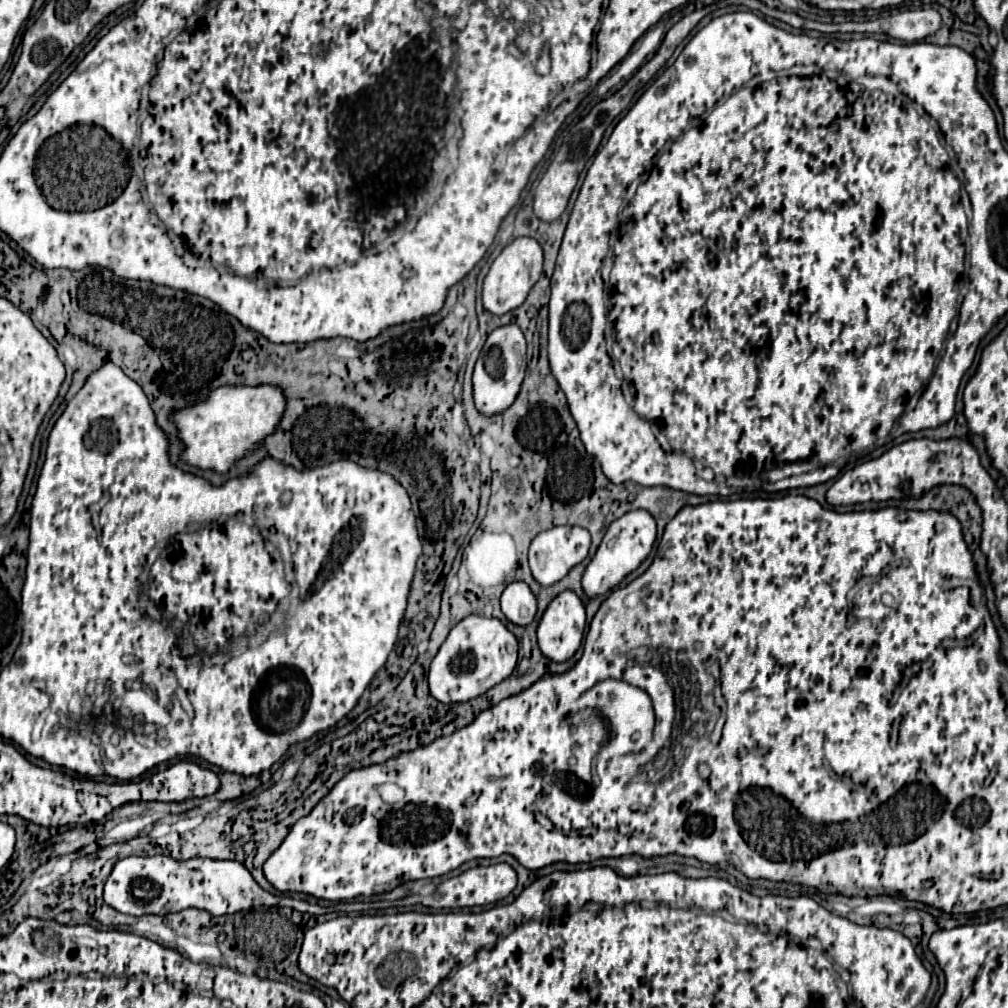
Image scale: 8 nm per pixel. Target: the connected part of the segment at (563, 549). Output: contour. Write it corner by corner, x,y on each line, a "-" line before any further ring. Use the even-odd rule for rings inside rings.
554,526
534,538
530,544
530,570
534,580
548,588
556,582
560,582
576,564
580,564
590,550
590,534
586,528
580,526

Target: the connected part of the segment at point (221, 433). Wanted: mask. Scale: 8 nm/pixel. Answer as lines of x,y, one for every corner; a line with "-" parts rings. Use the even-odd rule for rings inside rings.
224,386
210,392
206,402
172,414
180,430
180,438
186,444
182,460
198,468
226,472
238,458
256,448
266,434
274,432
284,408
286,398
282,398
282,390
278,390
278,386

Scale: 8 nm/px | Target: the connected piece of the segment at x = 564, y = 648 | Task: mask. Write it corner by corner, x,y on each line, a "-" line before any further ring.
566,590
546,608
538,624
538,646
552,662
566,662
582,644
586,612
582,600

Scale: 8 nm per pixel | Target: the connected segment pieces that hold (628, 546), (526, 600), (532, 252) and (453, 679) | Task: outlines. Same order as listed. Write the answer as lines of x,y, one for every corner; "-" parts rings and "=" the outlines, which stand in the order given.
634,510
618,518
618,522
612,522
596,556
590,560
582,576
584,594
592,598
592,596
600,596
616,588
630,572
634,572
648,558
654,542
656,542
656,522
654,518
650,518
646,510
=
512,582
510,586
506,586
500,602
506,620
516,626
528,626
538,610
536,596
524,582
=
516,238
512,244
508,244
500,252
500,256
494,260
488,276
484,278
484,288
482,288
484,308
498,316
518,308
526,300
530,288
538,282
538,278
542,274
542,260
544,260
542,248
534,238
=
472,614
450,630
448,638
434,656
428,672
430,694
442,704
470,702
472,698
478,698
480,694
506,680
516,666
516,656
518,640
498,618

